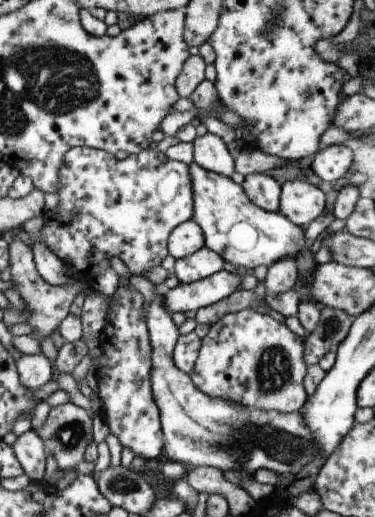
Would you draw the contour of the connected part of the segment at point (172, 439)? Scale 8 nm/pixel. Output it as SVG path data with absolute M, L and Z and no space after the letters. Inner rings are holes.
M156 290L147 308L145 325L151 344L151 392L164 438L161 460L176 462L189 469L209 466L219 472L243 470L252 476L259 469L295 474L315 458L315 444L301 412L247 410L239 402L205 396L193 386L188 374L177 370L172 362L172 351L179 336L177 327L163 304L163 296Z

